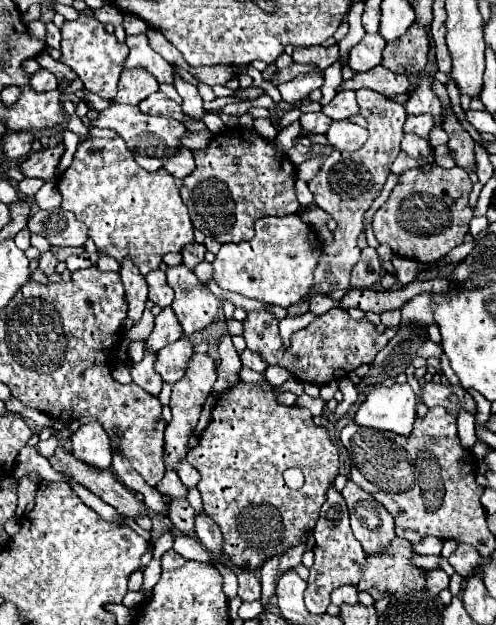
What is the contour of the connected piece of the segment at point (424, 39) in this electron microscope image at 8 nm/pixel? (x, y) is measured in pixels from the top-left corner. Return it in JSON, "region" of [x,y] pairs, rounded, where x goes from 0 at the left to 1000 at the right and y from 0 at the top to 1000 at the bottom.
{"region":[[[833,37],[804,66],[784,66],[772,78],[768,104],[792,117],[837,123],[861,104],[865,56],[853,40]]]}

